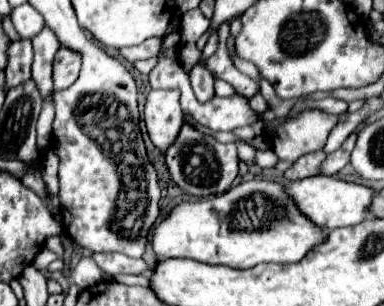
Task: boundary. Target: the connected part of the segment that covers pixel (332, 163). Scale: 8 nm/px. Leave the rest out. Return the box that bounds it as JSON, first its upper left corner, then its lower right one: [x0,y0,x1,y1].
[319,134,357,176]

